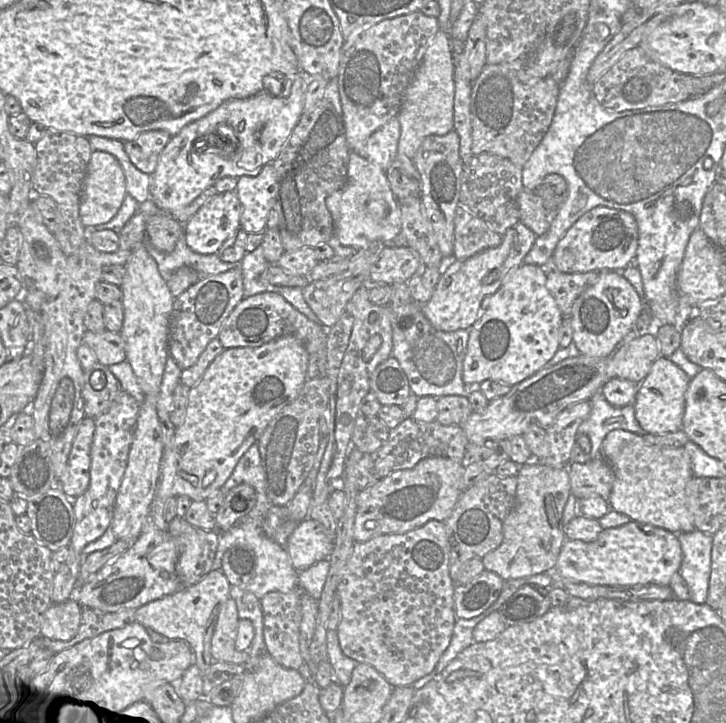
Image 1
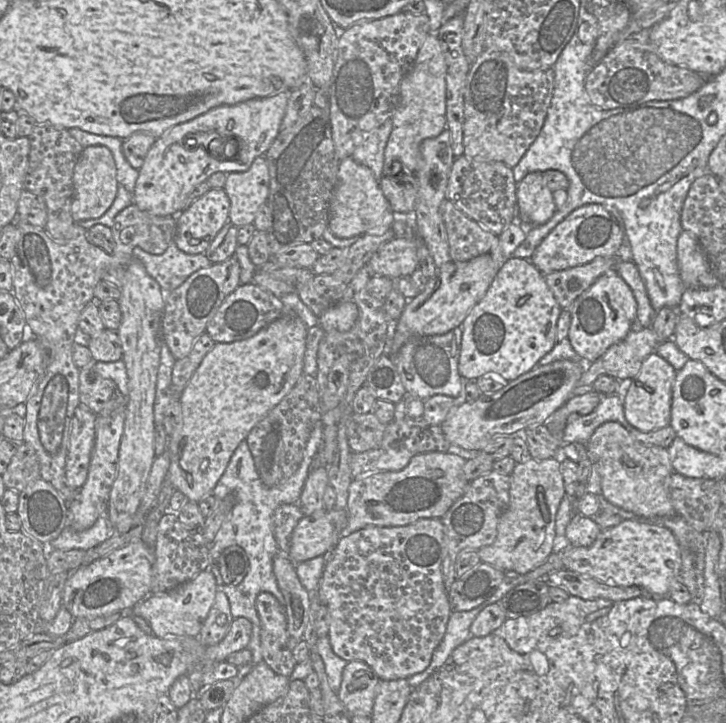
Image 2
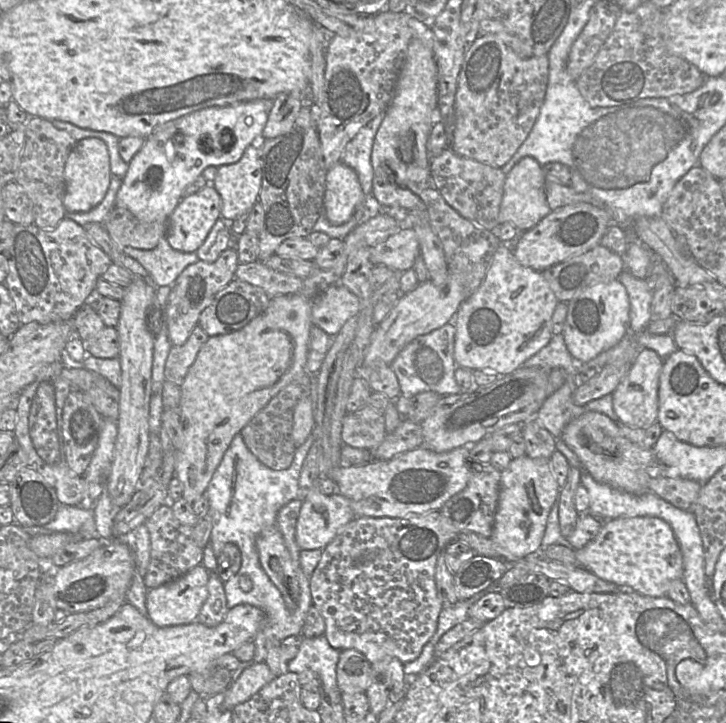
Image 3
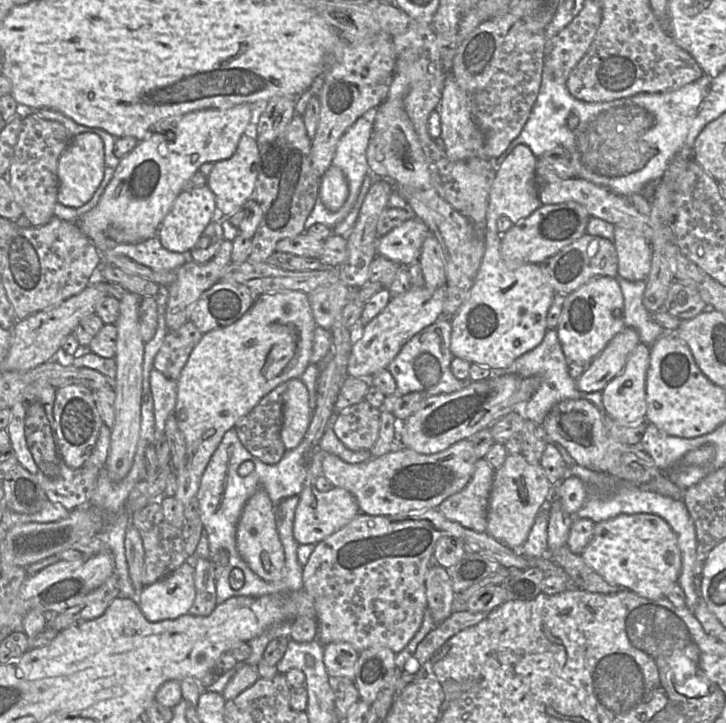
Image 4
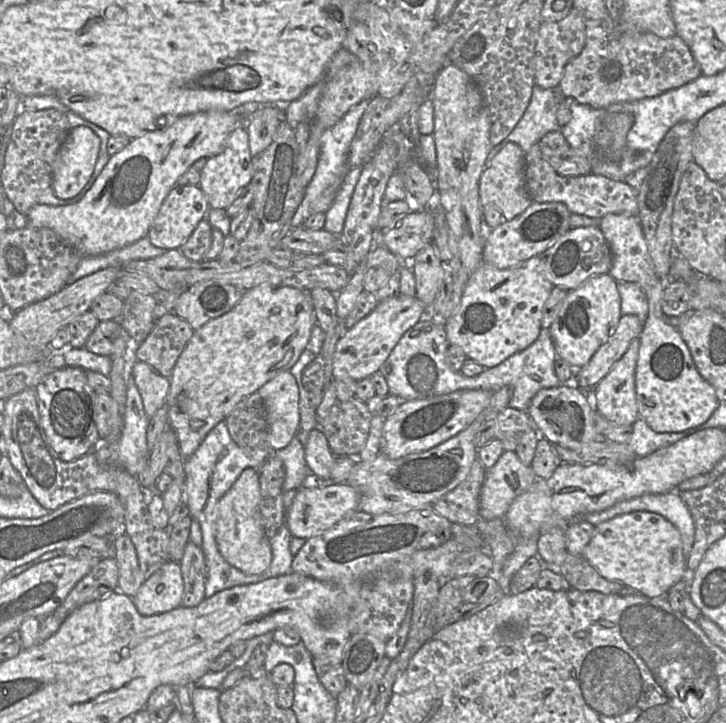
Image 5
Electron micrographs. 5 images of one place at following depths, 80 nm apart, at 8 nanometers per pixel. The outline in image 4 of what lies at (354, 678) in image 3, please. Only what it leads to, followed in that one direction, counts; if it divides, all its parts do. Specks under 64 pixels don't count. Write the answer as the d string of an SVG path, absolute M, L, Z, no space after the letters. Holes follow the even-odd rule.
M348 642L324 645L323 661L329 676L353 679L358 651Z

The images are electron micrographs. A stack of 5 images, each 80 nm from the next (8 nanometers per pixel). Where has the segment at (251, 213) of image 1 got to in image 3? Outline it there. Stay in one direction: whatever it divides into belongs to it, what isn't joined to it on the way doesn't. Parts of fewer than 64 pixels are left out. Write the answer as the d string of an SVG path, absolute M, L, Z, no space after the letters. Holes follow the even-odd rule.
M251 144L238 162L219 166L216 177L210 184L221 196L221 216L232 222L248 214L258 202L261 183L260 144Z

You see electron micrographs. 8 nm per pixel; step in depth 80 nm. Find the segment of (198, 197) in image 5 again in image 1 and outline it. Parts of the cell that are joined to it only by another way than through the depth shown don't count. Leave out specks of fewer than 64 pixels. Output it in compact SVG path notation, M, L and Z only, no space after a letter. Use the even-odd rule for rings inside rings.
M235 191L218 193L210 198L183 224L188 247L199 254L217 254L223 243L241 228L241 211L241 203Z

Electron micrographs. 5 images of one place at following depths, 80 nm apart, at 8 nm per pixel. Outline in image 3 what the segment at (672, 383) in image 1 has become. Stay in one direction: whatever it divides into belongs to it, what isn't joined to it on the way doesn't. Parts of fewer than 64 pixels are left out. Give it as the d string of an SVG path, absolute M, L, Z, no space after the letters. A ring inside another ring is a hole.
M648 348L640 350L625 377L611 394L613 409L621 422L637 428L647 428L657 423L659 377L662 367L663 359L657 353Z

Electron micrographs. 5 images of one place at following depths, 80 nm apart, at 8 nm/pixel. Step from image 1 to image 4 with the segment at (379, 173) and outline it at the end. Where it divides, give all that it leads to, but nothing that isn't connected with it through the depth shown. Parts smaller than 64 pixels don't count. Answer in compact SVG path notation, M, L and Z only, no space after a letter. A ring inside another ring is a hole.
M331 165L321 178L319 199L327 209L336 212L345 204L348 195L345 174L340 168Z

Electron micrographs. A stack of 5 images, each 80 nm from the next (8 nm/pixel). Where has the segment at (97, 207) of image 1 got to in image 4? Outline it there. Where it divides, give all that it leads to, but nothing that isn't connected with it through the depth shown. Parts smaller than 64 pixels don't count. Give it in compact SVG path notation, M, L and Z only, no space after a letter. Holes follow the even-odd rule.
M81 133L74 136L58 161L58 202L72 208L81 207L89 202L104 178L104 171L105 159L102 139L94 133Z

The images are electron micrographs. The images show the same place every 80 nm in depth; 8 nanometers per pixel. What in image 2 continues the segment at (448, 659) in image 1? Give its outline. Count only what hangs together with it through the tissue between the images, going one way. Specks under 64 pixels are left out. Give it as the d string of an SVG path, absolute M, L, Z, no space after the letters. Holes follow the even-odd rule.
M482 605L469 611L452 611L445 635L434 650L429 666L423 672L407 678L409 685L413 689L420 686L439 670L448 661L454 650L472 637L470 627L484 606Z

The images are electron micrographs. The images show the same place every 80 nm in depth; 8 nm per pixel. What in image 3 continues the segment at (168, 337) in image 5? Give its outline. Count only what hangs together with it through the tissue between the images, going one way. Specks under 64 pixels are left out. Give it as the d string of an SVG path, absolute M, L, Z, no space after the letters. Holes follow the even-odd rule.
M197 325L188 340L181 346L171 346L166 363L165 378L177 386L181 386L189 368L209 336Z

